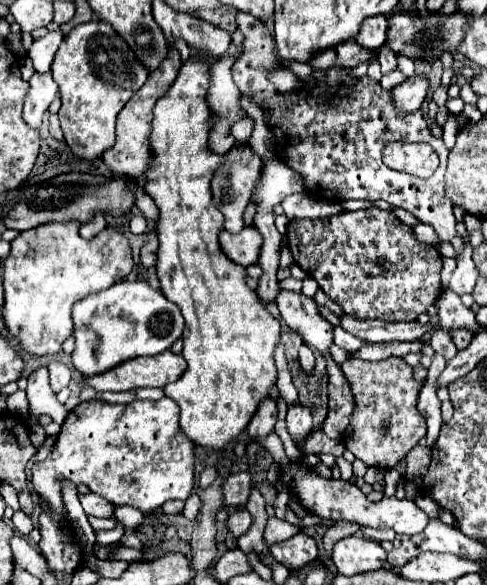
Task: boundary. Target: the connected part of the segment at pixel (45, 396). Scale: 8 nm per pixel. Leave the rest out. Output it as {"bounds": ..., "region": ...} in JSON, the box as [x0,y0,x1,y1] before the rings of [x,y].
{"bounds":[25,367,68,425],"region":[[[40,367],[28,375],[25,392],[29,401],[29,415],[33,424],[39,424],[37,416],[40,415],[50,415],[58,425],[64,423],[68,411],[62,407],[62,403],[58,403],[56,395],[52,393],[46,367]]]}

